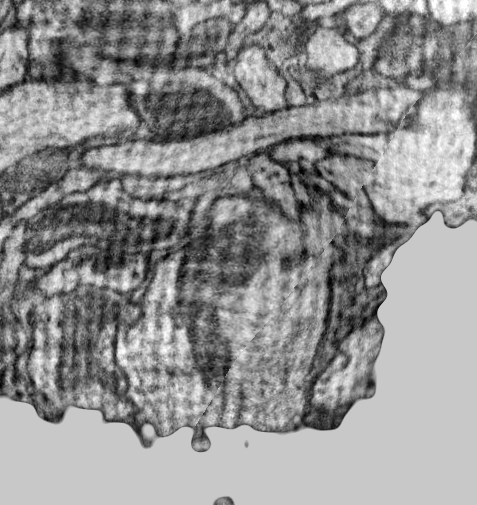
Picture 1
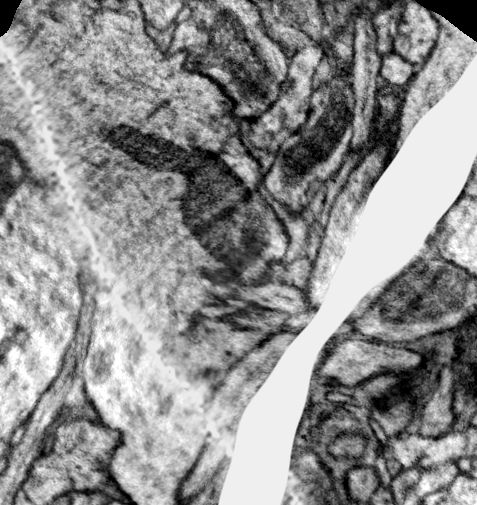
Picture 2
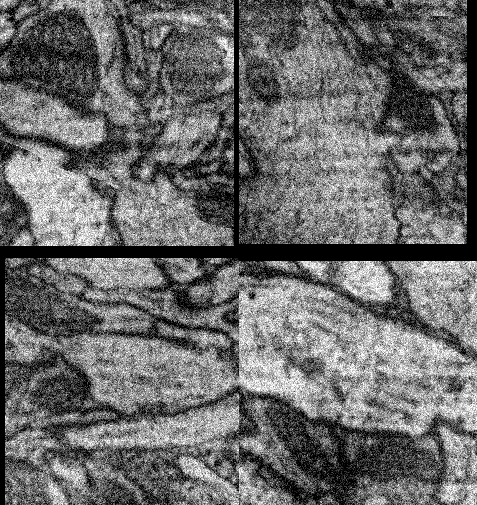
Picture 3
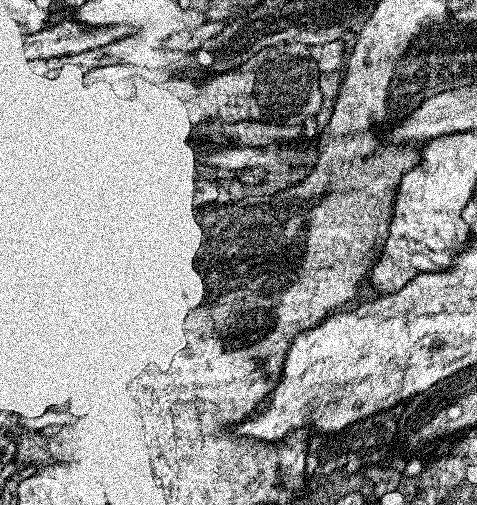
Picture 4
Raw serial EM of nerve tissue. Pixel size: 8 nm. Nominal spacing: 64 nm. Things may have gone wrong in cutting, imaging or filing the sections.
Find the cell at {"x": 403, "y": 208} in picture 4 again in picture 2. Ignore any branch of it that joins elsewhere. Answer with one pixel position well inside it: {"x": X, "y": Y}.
{"x": 154, "y": 408}

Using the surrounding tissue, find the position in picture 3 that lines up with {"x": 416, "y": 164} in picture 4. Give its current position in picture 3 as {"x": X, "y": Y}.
{"x": 78, "y": 182}

